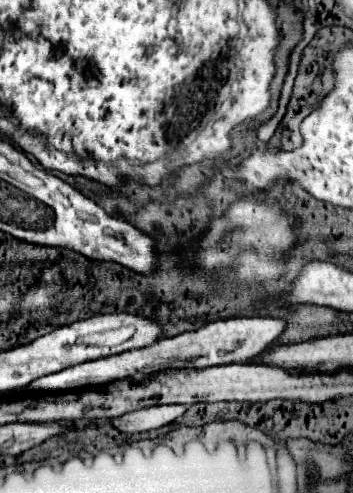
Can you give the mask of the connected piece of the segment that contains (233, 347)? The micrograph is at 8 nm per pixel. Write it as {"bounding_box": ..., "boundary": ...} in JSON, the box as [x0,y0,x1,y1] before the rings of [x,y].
{"bounding_box":[18,318,286,392],"boundary":[[[230,318],[230,320],[216,320],[210,322],[194,332],[182,332],[178,336],[172,338],[164,338],[160,342],[154,342],[146,348],[140,350],[128,350],[124,354],[116,354],[116,356],[108,356],[108,358],[100,358],[100,360],[90,360],[90,362],[82,362],[70,368],[64,368],[56,374],[44,376],[32,384],[28,384],[28,388],[18,388],[18,390],[28,390],[28,392],[66,392],[66,390],[78,390],[78,388],[86,388],[86,386],[96,386],[96,384],[108,384],[114,382],[116,378],[142,378],[146,374],[156,374],[162,370],[176,370],[176,368],[204,368],[204,366],[214,366],[214,364],[230,364],[230,362],[246,362],[254,356],[258,356],[270,342],[274,342],[286,328],[284,320],[278,318]]]}

